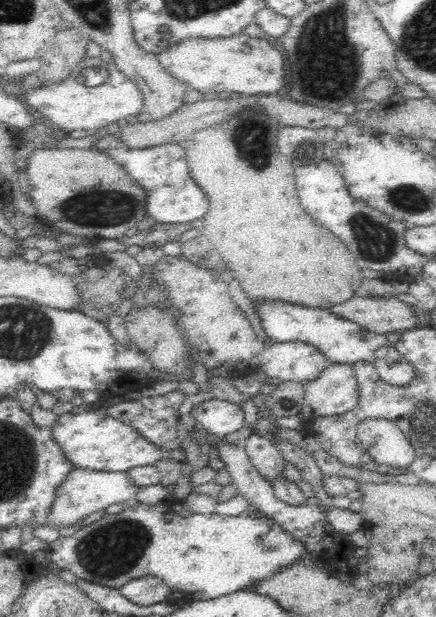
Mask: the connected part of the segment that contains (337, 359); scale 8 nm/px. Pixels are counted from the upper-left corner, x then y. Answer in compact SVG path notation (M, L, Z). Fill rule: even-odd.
M262 301L255 304L265 333L275 343L311 344L327 357L330 364L353 366L365 360L373 364L378 376L392 386L405 386L415 378L415 368L394 348L385 335L369 332L360 325L322 309L305 308L277 301Z

